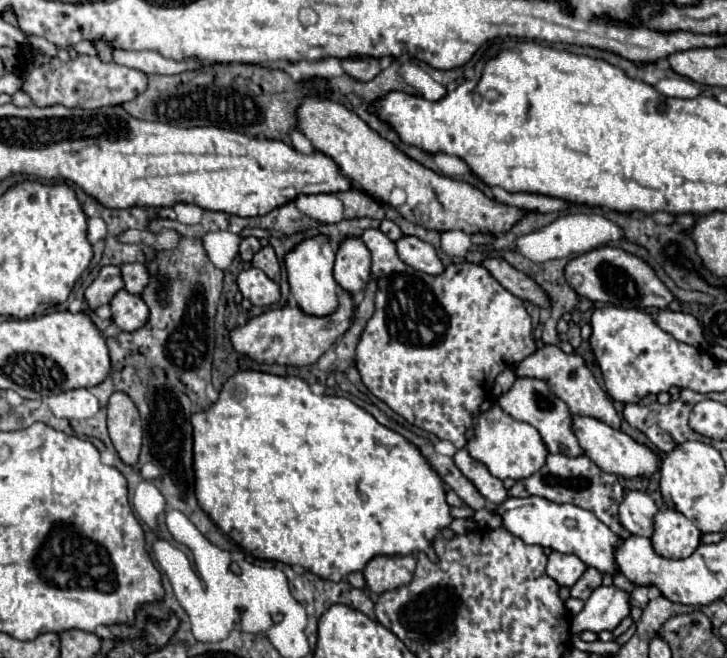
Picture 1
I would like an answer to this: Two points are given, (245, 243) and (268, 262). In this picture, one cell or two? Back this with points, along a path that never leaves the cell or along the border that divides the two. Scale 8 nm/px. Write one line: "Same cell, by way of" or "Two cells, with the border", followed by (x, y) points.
Two cells, with the border (251, 261), (254, 257), (254, 254), (256, 254), (256, 252), (259, 252), (263, 248), (264, 242)

